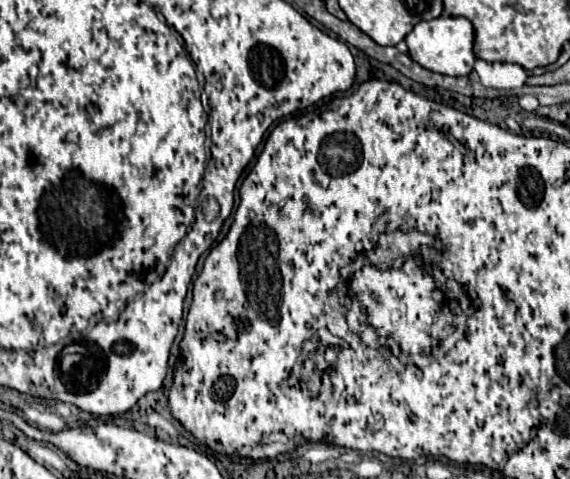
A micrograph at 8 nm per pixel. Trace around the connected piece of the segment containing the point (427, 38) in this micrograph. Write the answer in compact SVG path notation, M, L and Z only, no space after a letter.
M438 17L434 21L420 21L408 35L406 35L406 45L410 57L418 61L422 67L450 75L450 77L466 77L472 73L474 63L476 63L476 53L474 53L474 27L468 19L464 17Z

